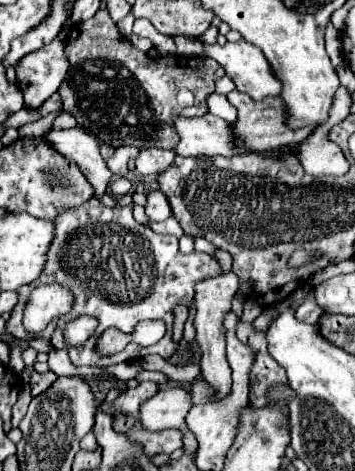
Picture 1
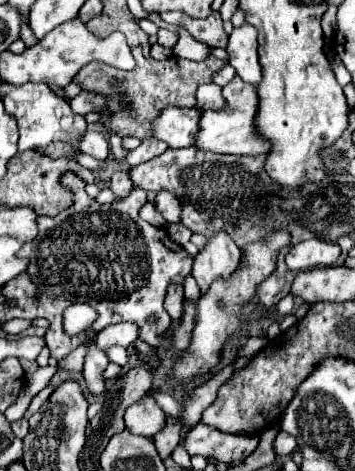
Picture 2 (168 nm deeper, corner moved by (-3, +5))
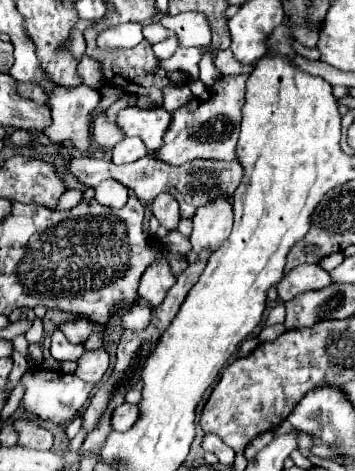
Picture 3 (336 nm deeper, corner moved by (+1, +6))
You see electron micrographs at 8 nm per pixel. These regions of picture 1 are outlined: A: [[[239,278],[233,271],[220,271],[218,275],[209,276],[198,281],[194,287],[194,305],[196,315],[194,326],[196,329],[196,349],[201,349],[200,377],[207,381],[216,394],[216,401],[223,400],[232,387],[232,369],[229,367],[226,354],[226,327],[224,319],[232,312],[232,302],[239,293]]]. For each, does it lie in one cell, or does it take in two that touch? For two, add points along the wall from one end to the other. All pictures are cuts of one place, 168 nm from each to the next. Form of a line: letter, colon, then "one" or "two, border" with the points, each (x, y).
A: one

